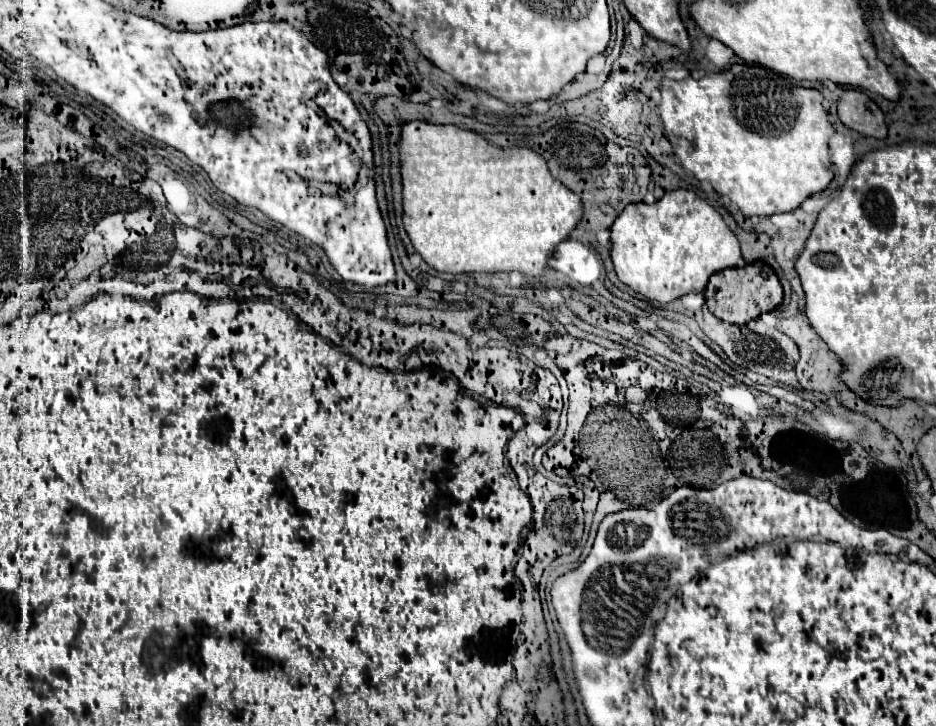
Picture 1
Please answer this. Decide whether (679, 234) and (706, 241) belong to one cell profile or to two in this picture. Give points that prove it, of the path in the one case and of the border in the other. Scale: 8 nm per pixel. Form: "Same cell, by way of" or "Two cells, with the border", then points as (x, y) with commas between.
Same cell, by way of (692, 247)

